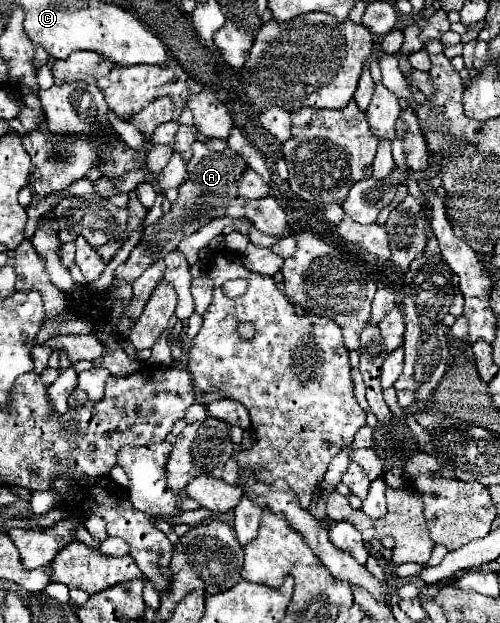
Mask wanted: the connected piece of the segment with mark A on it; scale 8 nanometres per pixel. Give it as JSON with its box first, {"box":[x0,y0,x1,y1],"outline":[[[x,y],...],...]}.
{"box":[114,142,248,284],"outline":[[[194,142],[192,150],[194,150],[194,154],[188,162],[188,182],[184,182],[184,186],[178,188],[178,194],[180,194],[178,200],[172,204],[172,210],[168,214],[164,214],[158,224],[144,228],[144,236],[138,242],[138,246],[132,250],[130,258],[116,268],[116,272],[114,272],[116,282],[126,280],[132,284],[152,262],[156,262],[164,254],[176,250],[178,242],[182,238],[188,238],[190,234],[198,232],[208,222],[222,218],[230,200],[238,196],[236,184],[238,184],[240,176],[244,174],[244,170],[248,170],[246,158],[238,152],[232,152],[230,148],[226,148],[224,152],[212,152],[202,142]]]}

